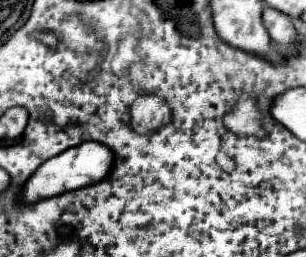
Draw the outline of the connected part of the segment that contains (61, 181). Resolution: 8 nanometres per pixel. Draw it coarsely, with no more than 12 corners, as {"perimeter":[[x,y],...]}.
{"perimeter":[[83,142],[47,160],[21,192],[27,204],[101,182],[113,152]]}

